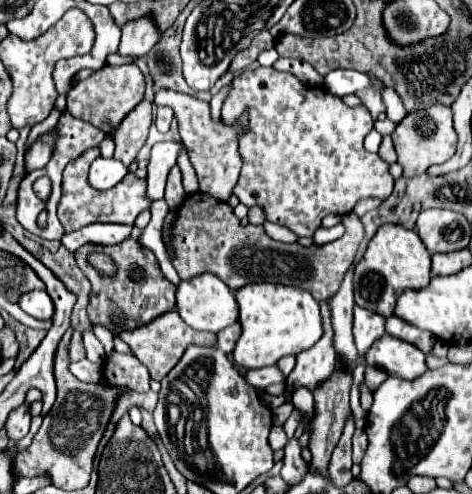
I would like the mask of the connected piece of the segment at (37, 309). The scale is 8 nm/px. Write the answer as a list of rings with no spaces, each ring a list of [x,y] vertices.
[[[31,291],[19,299],[19,307],[39,321],[47,321],[55,315],[55,305],[47,291]]]

